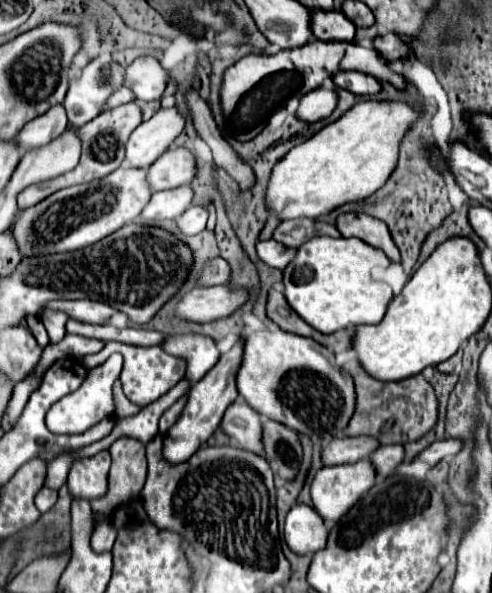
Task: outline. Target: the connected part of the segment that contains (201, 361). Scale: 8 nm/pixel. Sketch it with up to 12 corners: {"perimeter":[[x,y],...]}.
{"perimeter":[[173,335],[165,353],[187,363],[185,379],[197,383],[219,359],[213,339]]}

